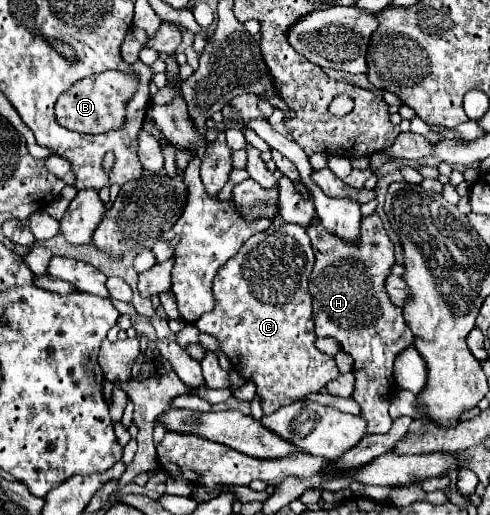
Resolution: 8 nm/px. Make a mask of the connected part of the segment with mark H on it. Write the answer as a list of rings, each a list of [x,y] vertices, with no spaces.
[[[377,212],[371,216],[361,218],[361,240],[357,244],[349,244],[347,240],[341,240],[339,236],[333,236],[333,232],[325,232],[321,228],[321,222],[313,222],[307,228],[307,236],[311,240],[313,252],[315,252],[315,266],[309,276],[309,294],[313,300],[313,320],[315,320],[315,334],[317,336],[331,336],[341,344],[341,350],[347,352],[353,362],[353,374],[355,374],[355,394],[353,400],[361,406],[361,416],[367,420],[367,432],[369,434],[385,434],[391,428],[391,416],[387,412],[389,408],[389,396],[393,394],[393,362],[399,352],[409,348],[413,344],[413,332],[409,330],[407,322],[403,320],[403,312],[399,306],[395,306],[387,292],[385,292],[385,280],[391,274],[391,268],[395,264],[395,246],[387,236],[387,230],[381,224],[381,218]]]

